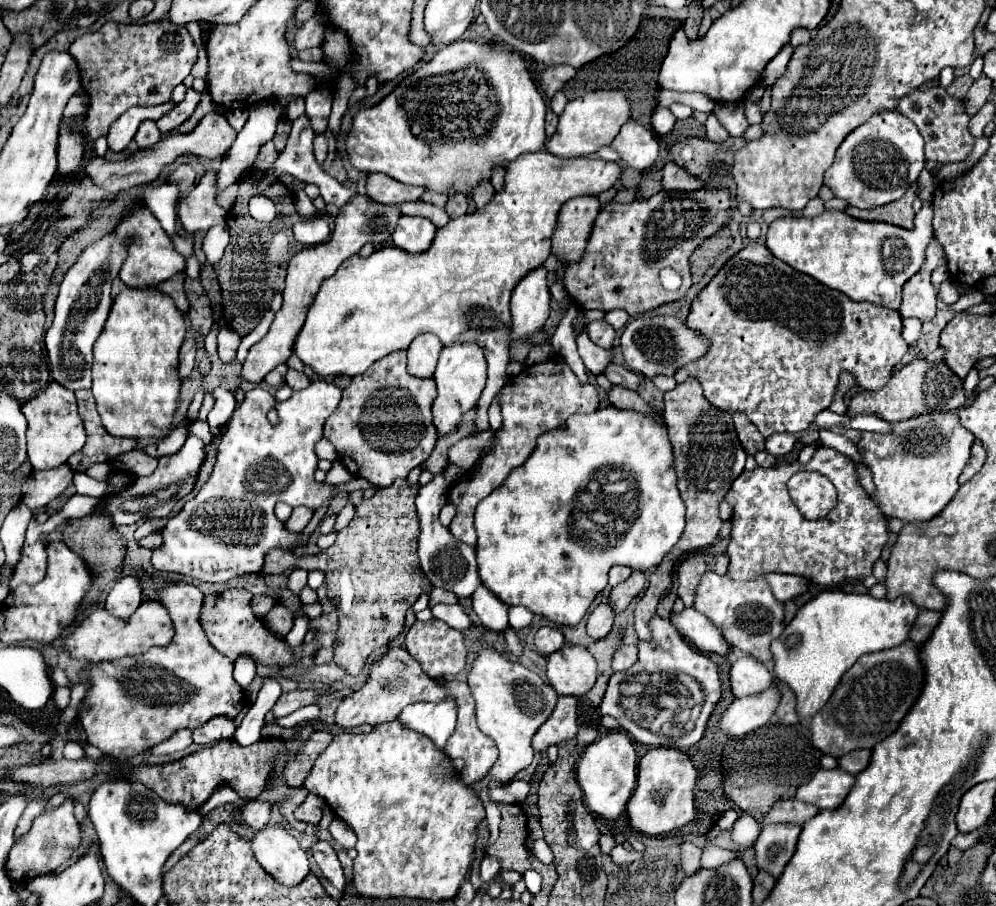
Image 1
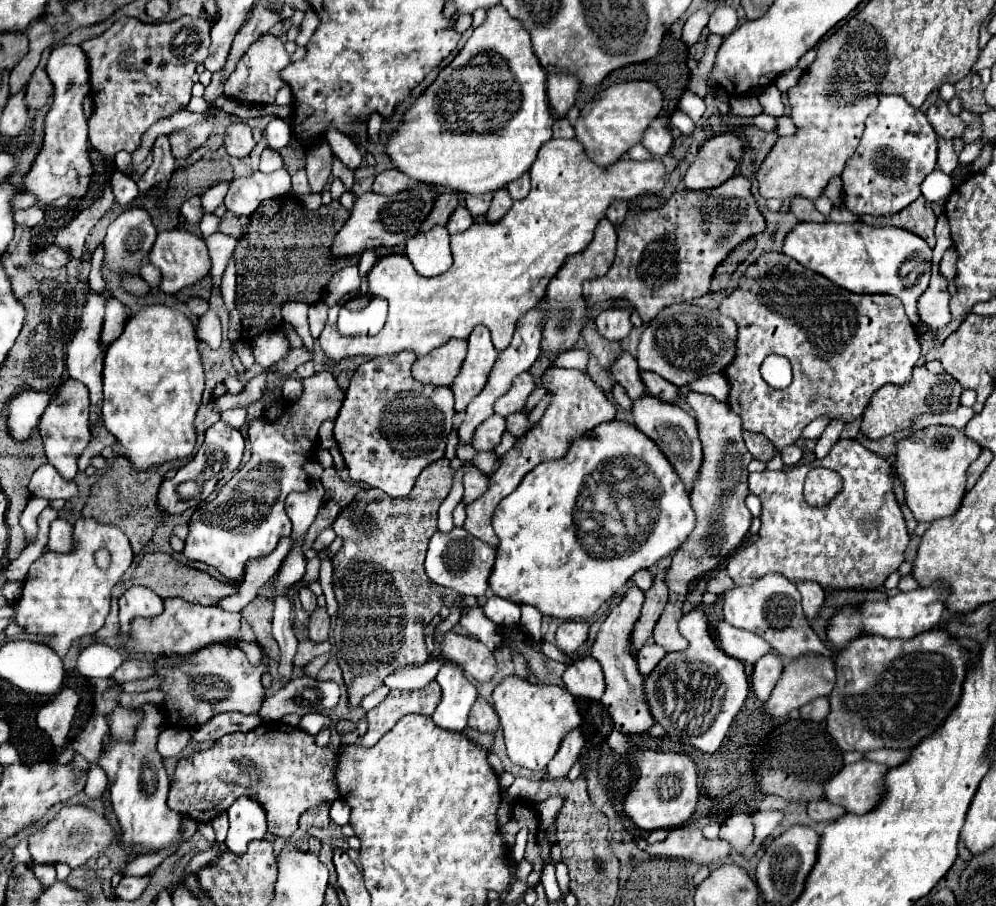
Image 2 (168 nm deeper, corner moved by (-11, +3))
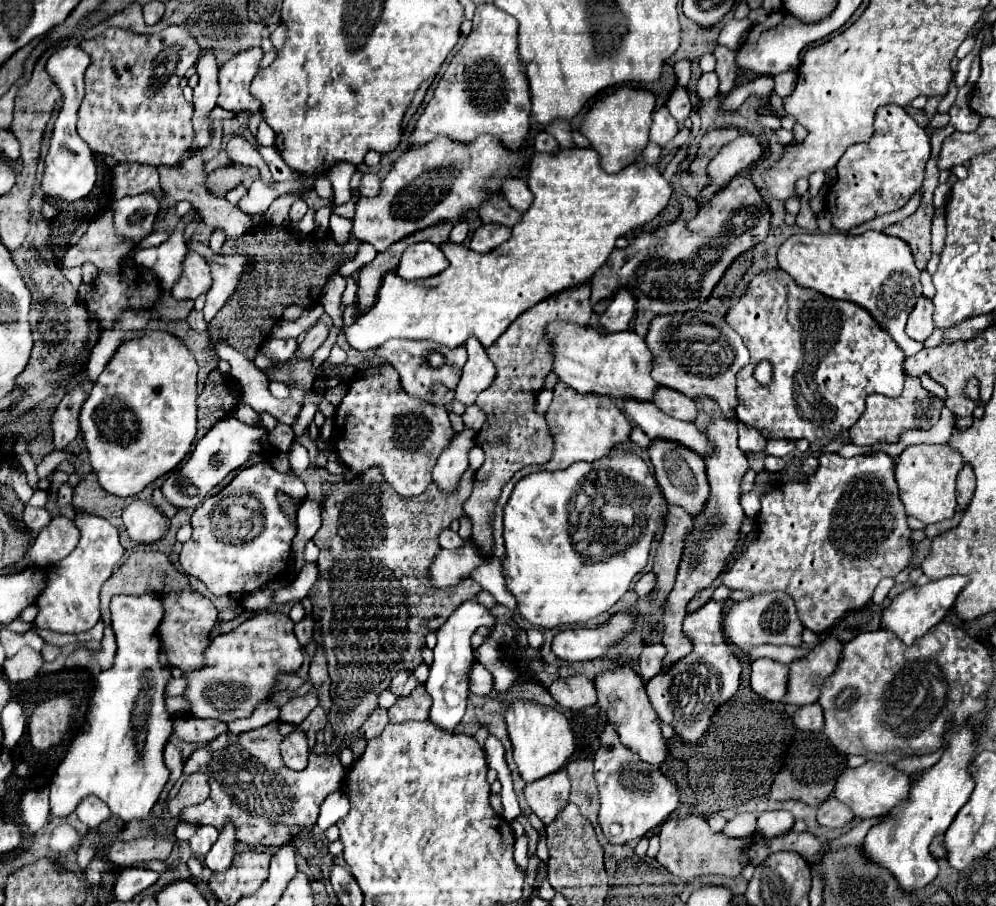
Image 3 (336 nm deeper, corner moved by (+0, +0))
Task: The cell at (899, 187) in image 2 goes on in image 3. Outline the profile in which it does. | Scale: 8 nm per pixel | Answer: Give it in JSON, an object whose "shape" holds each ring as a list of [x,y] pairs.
{"shape":[[[885,104],[877,108],[875,132],[867,144],[853,144],[837,162],[837,182],[831,188],[831,204],[827,204],[833,226],[847,232],[867,220],[899,210],[911,194],[921,188],[925,178],[925,162],[929,160],[929,134],[901,106]]]}

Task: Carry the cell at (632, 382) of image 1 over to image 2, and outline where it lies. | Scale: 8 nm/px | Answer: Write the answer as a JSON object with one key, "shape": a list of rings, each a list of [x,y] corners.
{"shape":[[[642,371],[640,377],[642,377],[642,381],[644,381],[644,385],[652,397],[662,399],[664,403],[676,403],[678,401],[678,397],[680,397],[678,387],[668,383],[664,377],[660,377],[652,371]]]}

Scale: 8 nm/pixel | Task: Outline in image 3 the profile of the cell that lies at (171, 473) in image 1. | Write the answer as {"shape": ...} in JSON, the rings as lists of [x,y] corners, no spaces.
{"shape":[[[231,416],[223,418],[195,444],[195,450],[189,454],[189,458],[177,470],[169,472],[169,478],[163,482],[161,492],[165,500],[175,508],[201,506],[209,490],[217,486],[231,470],[241,468],[251,454],[265,454],[267,450],[269,450],[269,440],[261,428],[241,424]]]}

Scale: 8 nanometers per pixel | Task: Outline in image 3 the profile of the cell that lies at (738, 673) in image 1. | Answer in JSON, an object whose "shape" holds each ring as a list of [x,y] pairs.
{"shape":[[[759,658],[751,664],[751,690],[767,702],[779,702],[785,694],[785,672],[787,666],[781,662]]]}

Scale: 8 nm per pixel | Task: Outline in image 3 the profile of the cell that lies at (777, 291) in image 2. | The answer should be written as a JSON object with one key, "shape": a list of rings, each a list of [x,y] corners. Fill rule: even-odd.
{"shape":[[[781,268],[765,270],[765,272],[757,274],[751,280],[751,284],[747,286],[747,290],[741,294],[741,298],[729,308],[729,312],[725,314],[725,322],[743,338],[743,344],[747,346],[747,350],[751,354],[751,362],[737,372],[737,400],[739,400],[739,404],[735,408],[737,420],[743,422],[743,424],[747,424],[747,426],[757,428],[763,434],[763,438],[767,438],[767,440],[783,440],[783,438],[785,440],[799,440],[799,438],[807,438],[809,444],[811,444],[811,450],[819,450],[821,446],[827,446],[835,436],[839,436],[843,430],[849,430],[857,422],[857,418],[865,410],[865,398],[869,394],[879,392],[879,394],[885,394],[885,396],[899,396],[901,390],[903,390],[903,380],[905,380],[905,370],[903,370],[905,352],[901,352],[901,348],[895,344],[895,340],[889,336],[889,332],[885,332],[877,324],[877,320],[873,320],[873,316],[865,308],[861,308],[861,306],[857,306],[853,302],[833,300],[833,298],[823,296],[821,292],[811,290],[811,288],[803,288],[787,272],[783,272]],[[761,360],[769,360],[773,364],[773,382],[767,388],[759,386],[757,380],[753,378],[753,368]]]}

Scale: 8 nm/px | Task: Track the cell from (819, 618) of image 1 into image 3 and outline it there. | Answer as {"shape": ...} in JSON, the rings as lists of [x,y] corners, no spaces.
{"shape":[[[951,576],[951,578],[941,578],[935,582],[927,582],[925,586],[913,586],[901,592],[899,596],[893,598],[893,602],[883,610],[881,614],[881,628],[887,628],[897,634],[897,638],[905,644],[913,644],[919,636],[923,636],[927,630],[937,626],[947,610],[953,606],[957,594],[961,588],[967,584],[965,576]]]}

